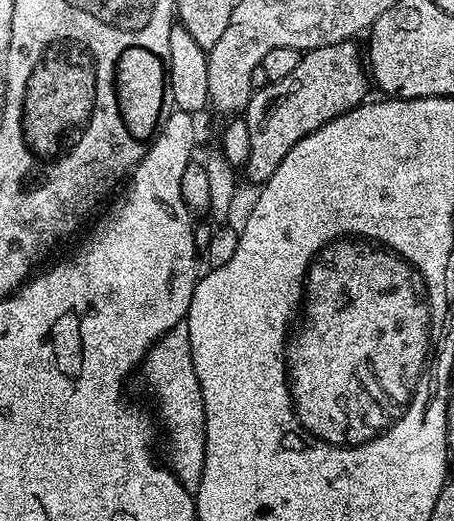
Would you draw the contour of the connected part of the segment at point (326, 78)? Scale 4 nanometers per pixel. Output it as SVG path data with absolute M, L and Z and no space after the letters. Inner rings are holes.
M344 40L331 46L310 48L295 66L292 74L287 74L274 84L258 88L249 98L243 119L250 135L250 157L243 172L249 175L254 186L260 186L275 174L279 162L307 134L311 134L336 116L350 112L366 99L371 89L371 80L363 63L363 52L356 48L353 40Z

